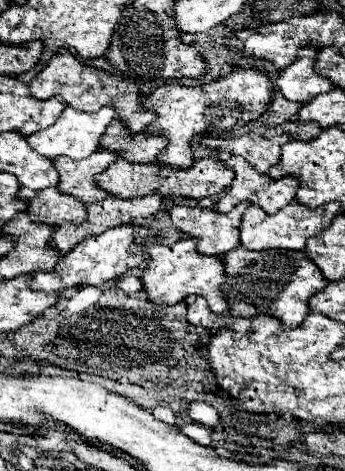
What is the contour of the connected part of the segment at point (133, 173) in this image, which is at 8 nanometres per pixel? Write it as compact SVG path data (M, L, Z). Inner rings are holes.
M206 155L200 161L196 161L192 167L188 169L176 169L176 167L168 167L168 165L160 165L160 163L130 163L122 157L118 157L102 175L98 175L98 185L102 189L106 189L110 195L116 197L144 197L144 195L152 195L152 193L160 193L164 197L174 195L174 197L192 197L192 199L200 199L200 197L208 197L208 195L216 195L222 189L226 189L234 179L234 173L228 169L228 165L220 159L216 159L214 155Z

